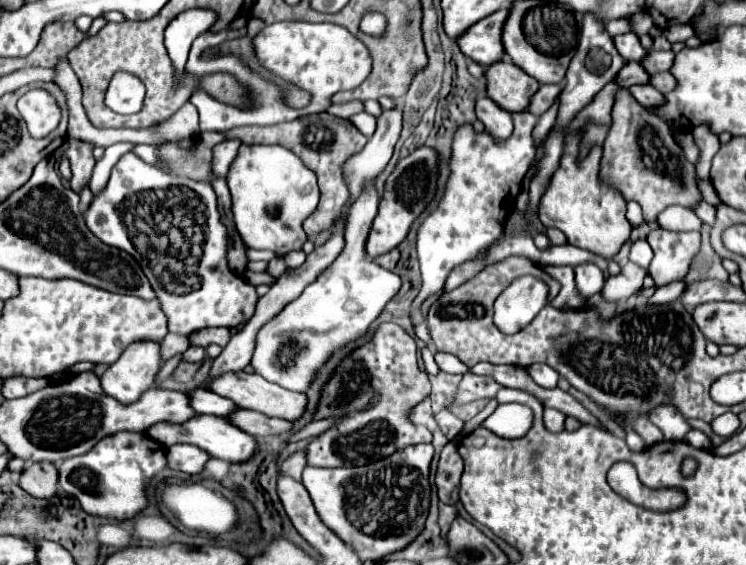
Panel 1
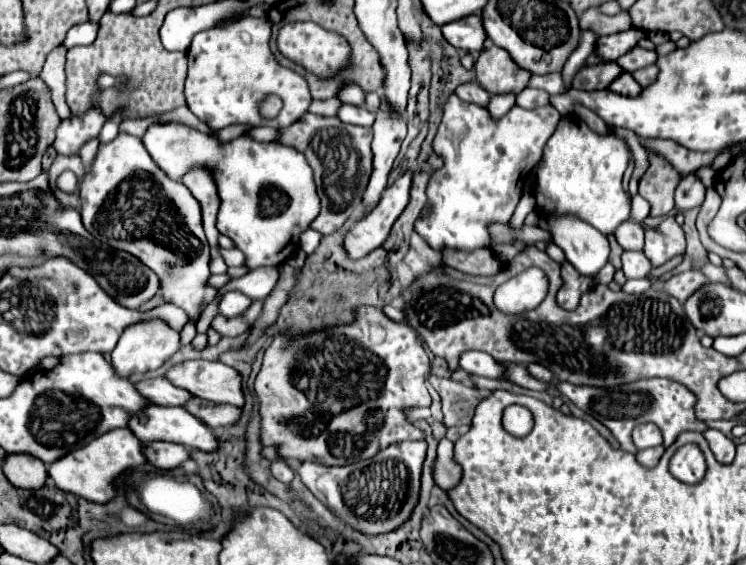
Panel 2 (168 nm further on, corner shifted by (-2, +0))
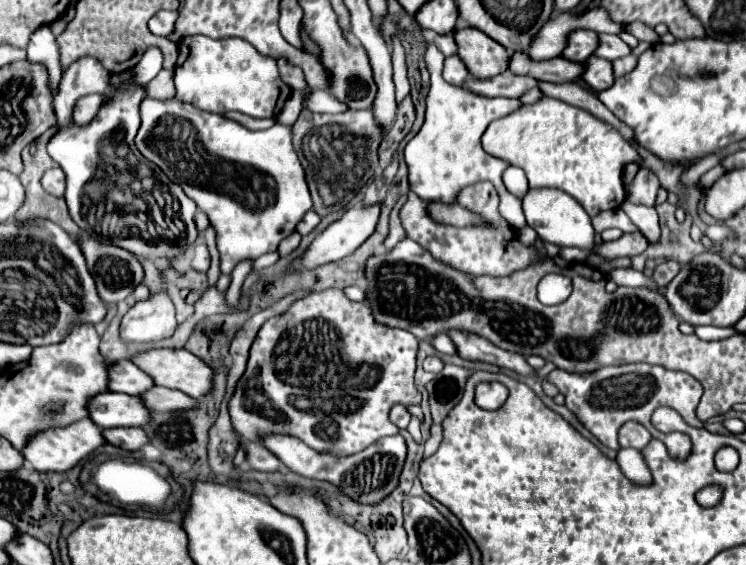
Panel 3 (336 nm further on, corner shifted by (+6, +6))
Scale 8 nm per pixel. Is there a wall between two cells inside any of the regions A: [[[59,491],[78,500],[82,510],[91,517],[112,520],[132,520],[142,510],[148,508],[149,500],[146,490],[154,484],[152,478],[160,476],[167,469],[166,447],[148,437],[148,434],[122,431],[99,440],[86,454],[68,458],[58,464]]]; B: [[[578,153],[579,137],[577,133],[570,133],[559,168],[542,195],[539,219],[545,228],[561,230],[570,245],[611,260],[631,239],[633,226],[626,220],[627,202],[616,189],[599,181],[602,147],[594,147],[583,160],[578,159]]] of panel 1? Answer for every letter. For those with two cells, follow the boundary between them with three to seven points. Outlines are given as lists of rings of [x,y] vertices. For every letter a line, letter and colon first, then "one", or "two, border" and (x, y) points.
A: one
B: one

